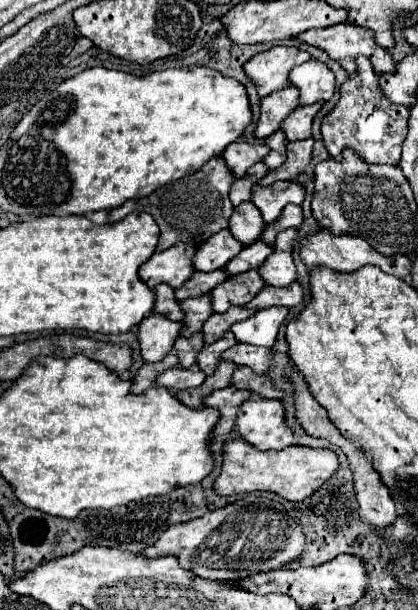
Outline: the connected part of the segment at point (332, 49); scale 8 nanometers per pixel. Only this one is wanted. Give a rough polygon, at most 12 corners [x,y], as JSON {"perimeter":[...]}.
{"perimeter":[[343,22],[299,34],[325,50],[349,76],[367,56],[377,74],[395,66],[373,32]]}

